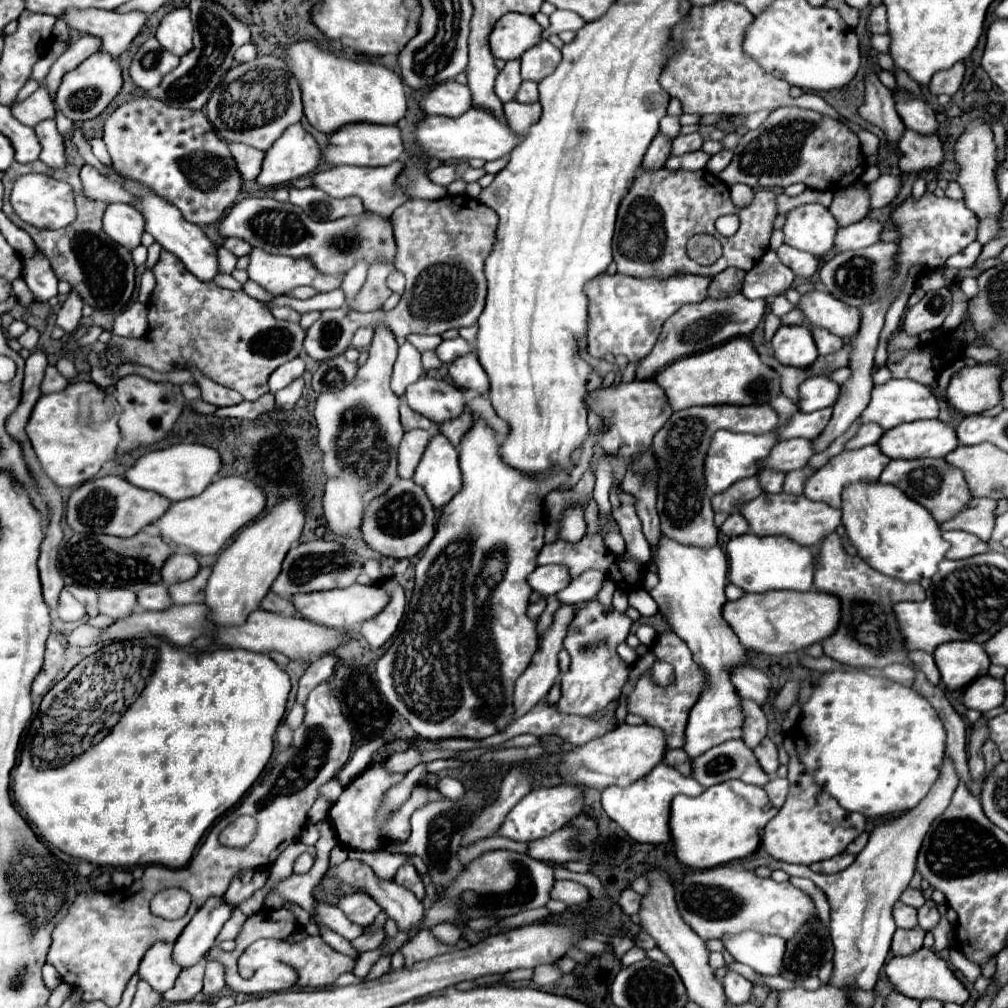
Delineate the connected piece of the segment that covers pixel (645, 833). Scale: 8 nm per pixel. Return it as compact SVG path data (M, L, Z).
M659 763L651 773L643 779L633 781L629 787L607 787L601 793L601 805L605 813L635 841L639 843L667 843L669 841L669 807L675 795L689 795L697 797L703 793L703 787L693 779L685 777L667 763Z

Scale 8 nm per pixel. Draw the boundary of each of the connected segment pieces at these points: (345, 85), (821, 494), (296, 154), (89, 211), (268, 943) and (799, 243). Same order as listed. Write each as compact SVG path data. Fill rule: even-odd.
M311 41L291 43L285 49L283 59L291 65L293 75L297 75L301 83L305 117L321 133L333 135L333 131L349 123L395 125L405 117L407 99L403 81L383 65L337 59L331 53L317 49Z
M867 445L857 451L843 451L807 479L803 495L813 501L825 501L831 507L841 507L841 493L847 483L859 483L859 481L875 483L887 463L889 463L889 459L879 451L877 445Z
M301 123L291 125L285 133L265 151L263 169L257 183L263 187L275 187L303 175L317 171L323 159L321 147Z
M33 161L27 165L21 163L13 163L5 175L3 175L3 185L5 185L5 197L3 197L3 213L21 229L25 229L31 239L35 241L35 245L45 253L45 257L49 259L55 275L59 281L67 281L71 283L71 287L75 291L79 291L79 295L83 297L85 303L89 303L95 311L101 313L121 313L125 311L125 307L129 305L129 299L133 295L135 289L135 265L131 261L131 251L123 249L121 245L113 243L101 229L101 217L105 213L105 207L109 203L105 201L95 201L89 199L83 193L81 187L81 179L79 179L79 167L75 165L67 165L59 171L53 171L51 167L47 167L43 161ZM29 173L43 173L43 175L51 175L53 179L61 179L65 183L69 183L73 187L73 195L75 195L75 205L77 205L77 219L63 227L63 229L39 229L33 227L29 223L25 223L11 207L9 203L9 191L13 189L13 183L21 177L21 175L29 175Z
M309 935L307 939L303 939L299 943L293 943L293 941L277 941L277 939L261 939L261 941L253 943L239 957L239 975L241 977L251 977L261 967L261 963L265 963L269 959L277 959L277 961L283 961L283 963L291 965L297 971L297 983L295 985L301 987L301 989L303 987L307 987L307 989L331 987L341 973L353 971L353 967L355 967L355 961L351 957L345 957L345 955L337 953L335 949L331 949L319 935L315 935L315 937Z
M819 203L801 205L787 213L783 227L785 243L815 255L817 259L829 259L833 249L839 223L833 219L831 211Z

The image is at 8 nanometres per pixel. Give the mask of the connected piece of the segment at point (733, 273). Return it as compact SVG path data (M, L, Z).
M729 267L729 269L721 271L721 273L717 273L713 277L713 281L711 281L709 297L711 299L723 299L723 297L729 297L729 295L737 293L741 289L743 277L745 277L745 271L735 269L735 267Z

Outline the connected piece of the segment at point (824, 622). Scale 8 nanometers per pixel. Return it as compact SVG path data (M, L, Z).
M765 591L745 593L737 601L727 601L723 617L739 637L745 649L753 649L765 655L785 655L807 649L821 639L827 639L837 631L841 619L841 599L825 591Z

